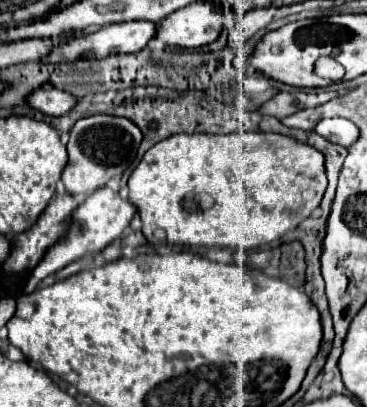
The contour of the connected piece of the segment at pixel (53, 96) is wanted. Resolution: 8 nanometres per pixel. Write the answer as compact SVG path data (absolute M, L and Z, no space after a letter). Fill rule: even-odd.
M42 86L42 88L36 88L32 94L28 94L26 102L32 108L36 108L48 116L64 116L66 112L72 110L72 106L76 104L76 98L58 88Z

